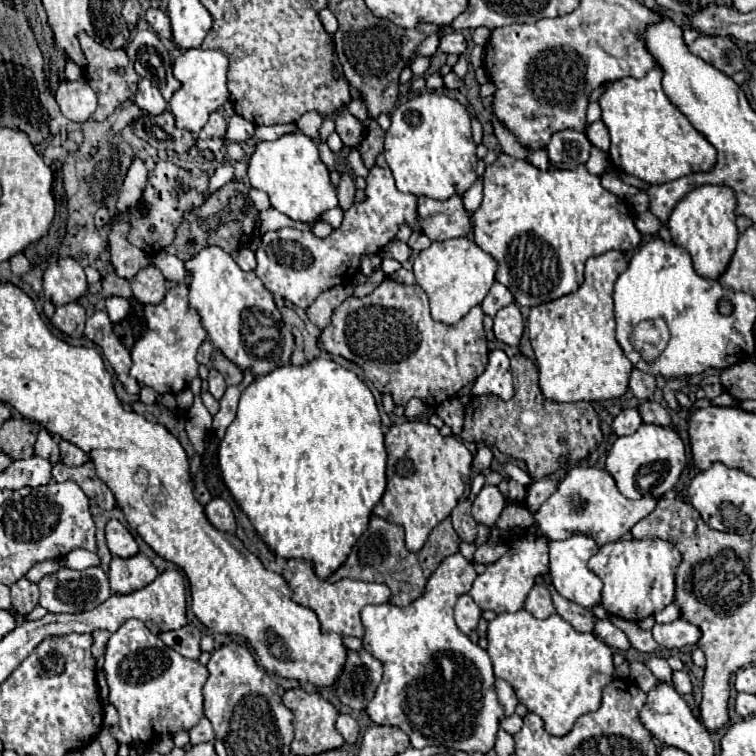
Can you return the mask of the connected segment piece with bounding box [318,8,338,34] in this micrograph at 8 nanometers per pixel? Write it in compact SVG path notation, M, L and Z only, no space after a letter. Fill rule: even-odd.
M326 8L326 10L322 10L318 16L320 16L320 20L322 20L322 24L324 24L326 32L328 32L328 34L334 34L334 32L336 32L336 28L338 28L338 22L336 22L334 14Z

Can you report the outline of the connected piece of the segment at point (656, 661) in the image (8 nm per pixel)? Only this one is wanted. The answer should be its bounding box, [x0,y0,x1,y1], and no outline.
[646,658,672,682]

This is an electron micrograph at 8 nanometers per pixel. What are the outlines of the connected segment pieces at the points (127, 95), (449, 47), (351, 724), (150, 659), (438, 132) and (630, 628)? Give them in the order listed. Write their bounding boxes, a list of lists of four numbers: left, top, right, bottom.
[[80,34,138,122],[440,32,468,54],[336,714,360,744],[104,620,208,746],[384,92,476,200],[608,616,658,652]]

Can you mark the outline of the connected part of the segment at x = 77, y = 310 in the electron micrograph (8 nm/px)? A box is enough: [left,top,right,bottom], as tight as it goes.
[50,302,86,338]

